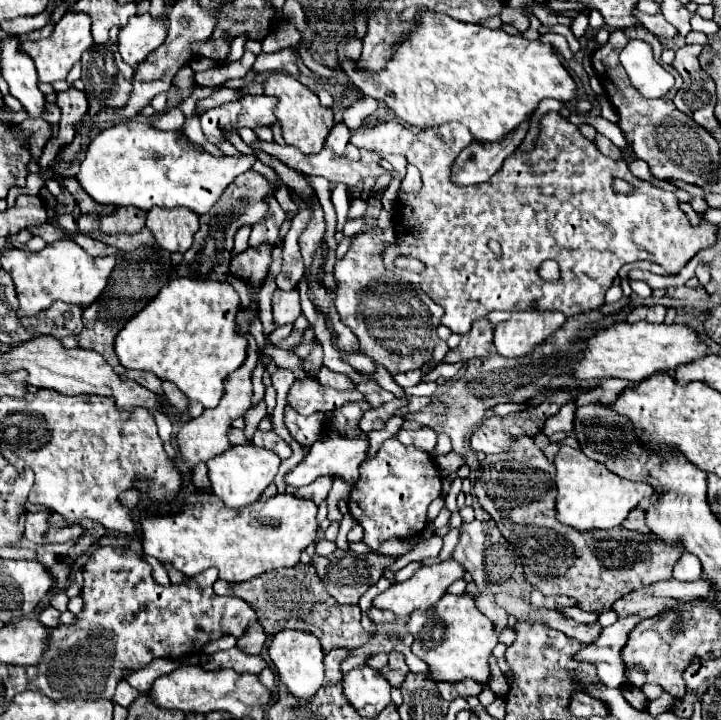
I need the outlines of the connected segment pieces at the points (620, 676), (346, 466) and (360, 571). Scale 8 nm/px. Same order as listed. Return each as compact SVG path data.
M619 619L617 623L605 627L601 631L601 637L581 649L577 653L579 661L589 661L597 665L597 673L601 677L601 683L607 687L621 689L625 685L625 663L621 659L621 649L627 643L627 635L635 625L639 625L641 619Z
M367 433L347 437L347 439L345 437L321 439L309 449L307 457L293 471L289 471L285 475L285 483L293 485L293 487L303 487L303 485L309 485L311 481L315 481L317 477L337 475L337 477L343 477L349 485L353 485L359 479L359 465L361 465L361 461L367 459L367 451L369 451L369 435Z
M337 551L331 557L313 555L313 565L315 565L319 577L323 579L329 595L335 597L337 603L343 603L343 605L355 605L355 601L359 601L359 597L371 587L373 579L379 579L383 575L383 569L387 565L391 565L393 561L395 561L395 557L383 557L383 555L375 555L375 553L357 555L353 551L347 551L345 555L339 555L339 551Z

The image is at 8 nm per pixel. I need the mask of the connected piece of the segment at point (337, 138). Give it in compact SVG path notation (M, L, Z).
M339 123L339 125L335 125L333 131L329 133L325 147L333 149L335 153L343 153L343 151L345 151L345 145L349 143L349 135L351 135L351 131L345 127L345 123Z

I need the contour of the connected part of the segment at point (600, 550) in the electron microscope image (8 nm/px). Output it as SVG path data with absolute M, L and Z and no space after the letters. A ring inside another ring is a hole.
M515 437L511 451L499 453L499 455L487 455L477 469L475 477L475 497L479 505L491 515L491 519L497 523L499 531L503 537L515 547L527 581L539 589L545 596L557 597L557 595L567 595L579 601L579 607L585 611L609 611L617 599L623 595L637 591L641 587L647 587L655 581L661 579L671 579L673 577L673 565L683 555L681 547L671 547L671 543L663 543L657 535L641 535L641 533L631 533L623 527L615 527L609 531L591 531L591 533L581 533L575 531L573 527L567 527L555 519L555 491L551 479L555 479L555 467L549 463L549 459L533 447L531 437ZM497 465L525 465L525 473L521 471L509 471L501 469Z

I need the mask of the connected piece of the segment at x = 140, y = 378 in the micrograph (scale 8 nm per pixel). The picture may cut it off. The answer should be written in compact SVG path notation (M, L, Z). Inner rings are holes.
M125 371L121 377L123 377L123 379L133 379L133 381L141 383L143 387L151 389L153 393L163 395L163 389L161 389L161 379L157 379L157 377L155 377L155 375L151 375L149 371Z

